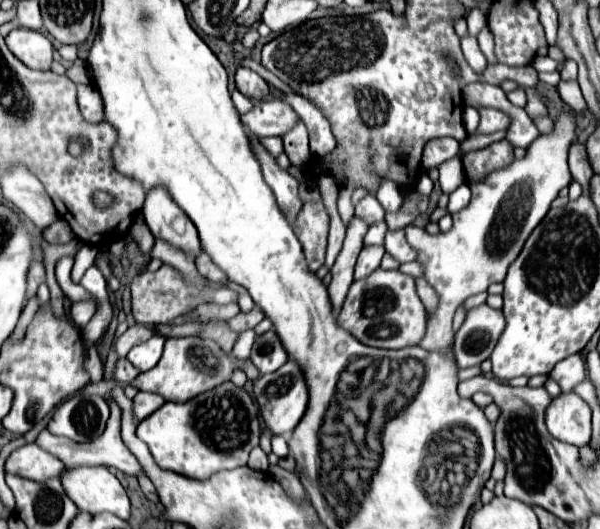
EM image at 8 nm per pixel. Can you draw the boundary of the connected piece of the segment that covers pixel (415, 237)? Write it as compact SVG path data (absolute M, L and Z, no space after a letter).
M561 113L553 123L553 131L549 135L539 135L527 147L527 153L525 153L523 159L511 161L511 165L507 165L507 169L497 169L495 173L489 173L487 181L479 181L479 185L469 185L469 189L473 193L471 203L465 209L461 209L459 213L453 215L451 231L439 233L439 235L429 235L425 229L419 229L415 225L409 225L405 229L407 241L419 251L417 261L421 261L423 267L425 267L425 279L439 293L439 307L433 313L433 317L429 317L427 335L423 337L419 347L423 347L427 351L445 353L453 345L453 327L451 325L453 325L455 309L467 297L471 297L475 293L481 293L481 291L487 291L487 287L491 283L499 283L499 281L505 279L507 267L515 261L515 257L523 249L523 243L529 237L529 233L547 215L547 211L551 207L551 201L557 197L557 193L571 183L567 153L569 153L569 147L571 147L573 139L575 139L575 129L577 129L575 115L573 113Z

